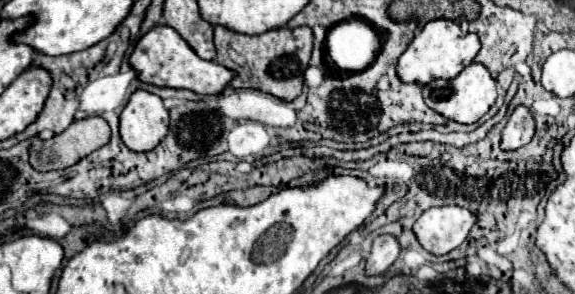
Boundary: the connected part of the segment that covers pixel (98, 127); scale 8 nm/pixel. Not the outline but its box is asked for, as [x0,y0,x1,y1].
[29,117,111,171]

